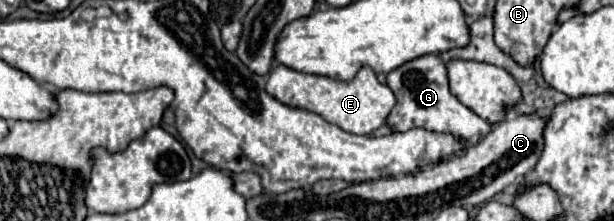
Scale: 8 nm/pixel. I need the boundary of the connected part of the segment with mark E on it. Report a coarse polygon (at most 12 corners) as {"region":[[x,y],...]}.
{"region":[[278,64],[266,92],[352,134],[370,134],[396,104],[364,66],[354,80]]}

